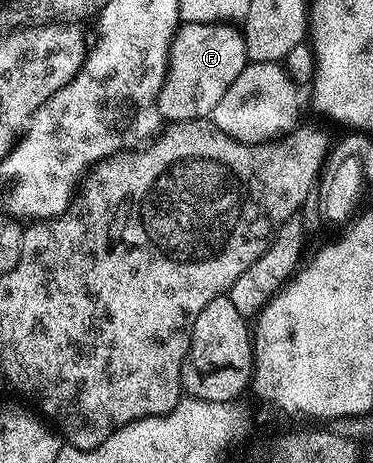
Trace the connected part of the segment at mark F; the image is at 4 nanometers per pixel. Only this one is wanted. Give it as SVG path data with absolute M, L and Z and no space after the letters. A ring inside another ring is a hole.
M230 23L179 24L170 45L170 63L166 82L158 95L158 110L167 122L197 121L213 114L216 103L220 103L224 91L248 64L245 53L243 30Z

